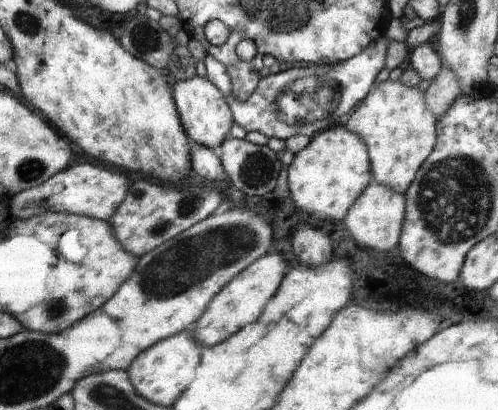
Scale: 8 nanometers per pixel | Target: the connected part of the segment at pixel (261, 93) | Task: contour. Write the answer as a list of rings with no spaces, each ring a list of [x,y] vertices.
[[[378,37],[358,55],[335,64],[308,63],[308,67],[291,68],[261,77],[256,89],[248,99],[241,101],[232,93],[230,77],[224,65],[214,57],[204,59],[205,78],[222,93],[230,107],[233,120],[246,131],[258,131],[267,138],[277,137],[282,141],[302,134],[313,138],[326,129],[338,126],[340,117],[350,113],[370,91],[378,73],[386,67],[388,42]]]

